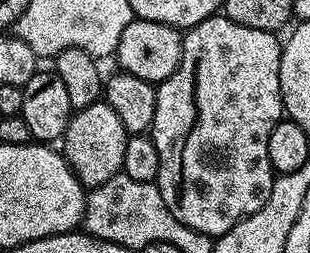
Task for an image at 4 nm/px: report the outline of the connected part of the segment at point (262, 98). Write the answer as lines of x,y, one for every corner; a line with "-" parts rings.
212,16
201,20
201,24
190,27
182,35
183,51
179,57
177,68
173,76
158,83
155,95
157,96
157,112
153,116
153,124
149,131
149,137
157,144
157,157
161,160
161,168
157,185
161,192
161,200
189,228
193,228
202,234
220,236
229,232
243,218
257,212
269,200
270,190
273,188
276,172
269,164
269,136
278,122
284,121
285,111
283,97
281,96
281,84
279,83
279,69
281,68
281,56
283,47
280,39
270,30
258,30
257,28
245,28
245,24
237,24
226,16

